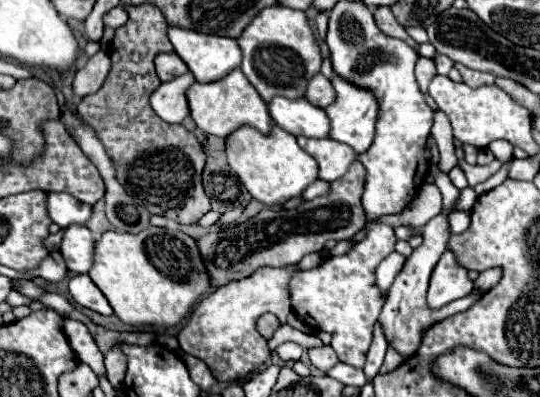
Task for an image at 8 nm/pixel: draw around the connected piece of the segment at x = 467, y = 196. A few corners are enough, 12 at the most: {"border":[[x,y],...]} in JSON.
{"border":[[470,187],[462,189],[454,211],[472,209],[478,195]]}

